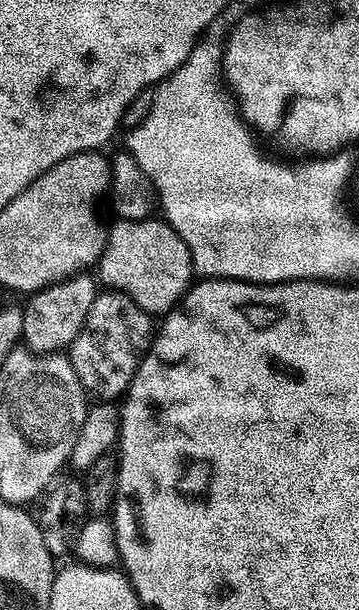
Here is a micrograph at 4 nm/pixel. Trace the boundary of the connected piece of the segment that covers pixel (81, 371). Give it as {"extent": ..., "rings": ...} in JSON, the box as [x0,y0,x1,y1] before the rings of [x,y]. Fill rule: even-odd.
{"extent":[66,288,153,400],"rings":[[[104,288],[97,293],[94,304],[90,304],[86,324],[82,324],[82,332],[74,336],[66,357],[72,362],[74,372],[85,391],[93,399],[116,400],[132,383],[132,377],[136,374],[138,364],[144,359],[144,353],[151,346],[153,337],[153,315],[138,308],[138,304],[130,300],[130,296]]]}

